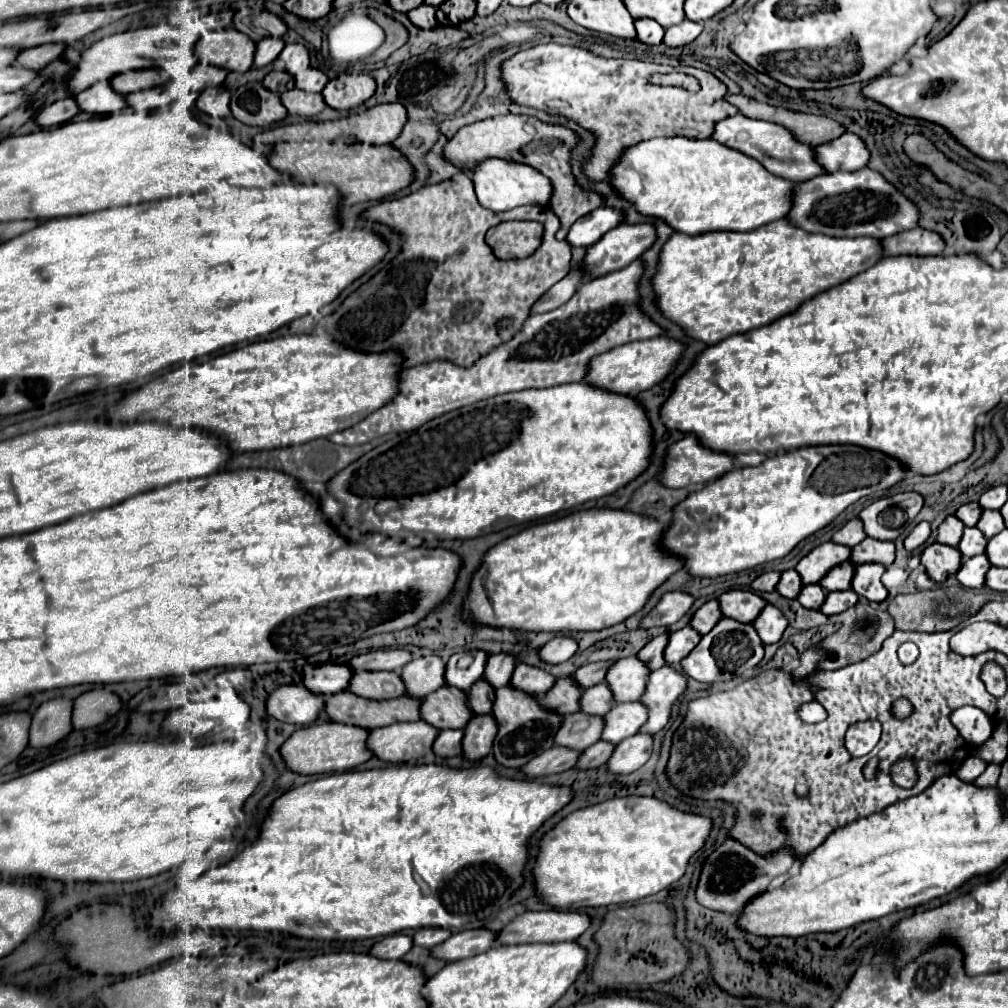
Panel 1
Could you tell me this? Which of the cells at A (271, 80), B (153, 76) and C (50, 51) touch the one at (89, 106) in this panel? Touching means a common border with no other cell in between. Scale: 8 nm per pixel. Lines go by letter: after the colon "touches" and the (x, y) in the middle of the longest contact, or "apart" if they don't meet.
A: apart
B: touches (115, 90)
C: apart

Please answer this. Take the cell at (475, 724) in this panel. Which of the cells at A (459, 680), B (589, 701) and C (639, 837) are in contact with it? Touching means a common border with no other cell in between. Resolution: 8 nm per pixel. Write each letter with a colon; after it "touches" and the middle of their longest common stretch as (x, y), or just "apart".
A: apart
B: apart
C: apart

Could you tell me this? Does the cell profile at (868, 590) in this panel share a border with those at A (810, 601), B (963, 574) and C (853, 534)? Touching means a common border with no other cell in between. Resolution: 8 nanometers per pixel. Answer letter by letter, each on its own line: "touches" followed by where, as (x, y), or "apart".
A: apart
B: apart
C: apart

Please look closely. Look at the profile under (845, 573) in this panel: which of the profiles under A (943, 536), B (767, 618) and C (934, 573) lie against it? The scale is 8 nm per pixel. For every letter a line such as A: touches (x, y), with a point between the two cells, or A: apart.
A: apart
B: apart
C: apart

